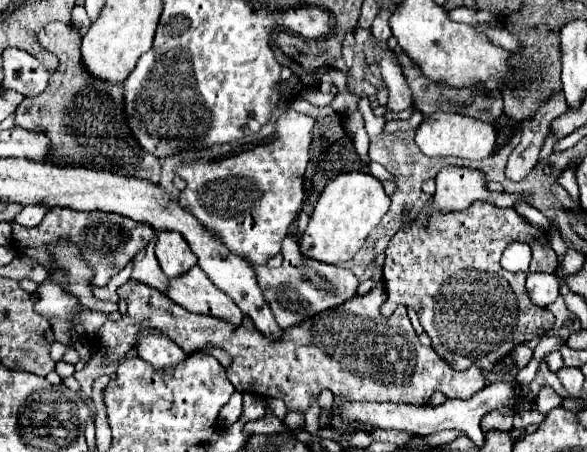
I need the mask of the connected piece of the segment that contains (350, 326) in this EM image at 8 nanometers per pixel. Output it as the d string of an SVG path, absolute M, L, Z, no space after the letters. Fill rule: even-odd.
M132 280L126 282L124 286L118 288L118 296L128 304L126 314L122 314L122 318L116 322L108 320L98 332L98 340L100 340L100 344L106 344L110 360L122 360L136 346L142 330L146 330L146 328L158 330L160 334L168 336L188 354L194 350L200 350L204 346L212 346L212 348L222 346L232 356L232 366L226 370L226 374L238 392L252 392L258 396L280 398L280 400L284 400L288 410L306 412L322 390L330 390L334 394L336 406L342 400L348 400L348 402L402 402L402 404L412 404L412 406L422 406L428 402L428 398L436 390L440 390L446 398L470 398L478 390L482 390L488 380L486 374L476 366L462 370L462 372L452 370L432 348L422 346L418 340L418 334L414 332L414 328L410 324L410 318L408 318L404 306L396 308L396 312L390 318L384 318L380 314L380 306L386 302L384 282L378 282L376 288L366 296L354 296L352 300L344 302L342 306L338 306L334 310L318 314L318 316L302 322L296 328L288 328L288 334L286 334L288 338L284 336L284 340L278 340L278 342L264 338L252 326L252 322L248 318L244 318L242 326L232 326L230 322L224 322L220 318L192 314L192 312L184 310L182 306L178 306L176 302L172 302L162 292L158 292L146 284L140 284L140 282L132 282Z

